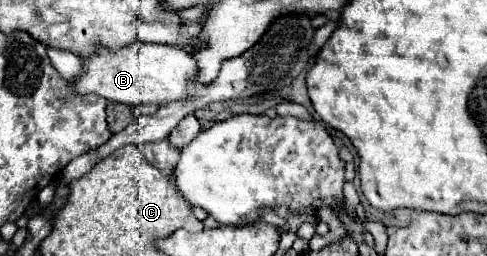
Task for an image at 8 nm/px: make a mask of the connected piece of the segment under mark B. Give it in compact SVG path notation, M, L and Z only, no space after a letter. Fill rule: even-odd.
M138 40L134 44L118 48L116 52L100 48L100 54L92 54L92 58L86 58L84 76L76 80L72 86L76 94L82 96L96 94L110 102L132 106L138 104L168 106L172 102L190 98L190 88L194 86L198 72L200 72L198 62L192 54L188 54L188 50Z

